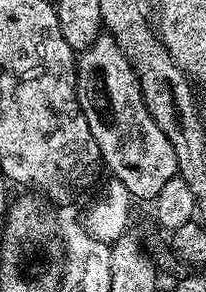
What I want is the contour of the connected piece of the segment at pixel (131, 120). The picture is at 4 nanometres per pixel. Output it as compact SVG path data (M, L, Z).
M101 32L94 40L94 44L90 44L90 48L79 51L76 60L76 95L82 108L82 116L86 116L86 124L90 124L90 133L98 143L100 160L107 173L109 170L108 174L113 179L121 181L133 199L155 200L158 192L162 192L162 187L170 179L177 177L174 148L167 140L165 132L158 128L154 118L147 111L134 68L127 62L126 56L122 54L121 48L118 48L111 34Z

